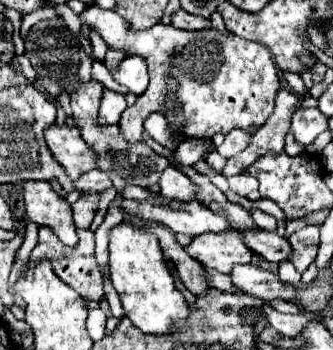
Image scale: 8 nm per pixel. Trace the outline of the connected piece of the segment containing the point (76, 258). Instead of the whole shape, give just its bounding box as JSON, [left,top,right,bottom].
[30,228,104,302]

